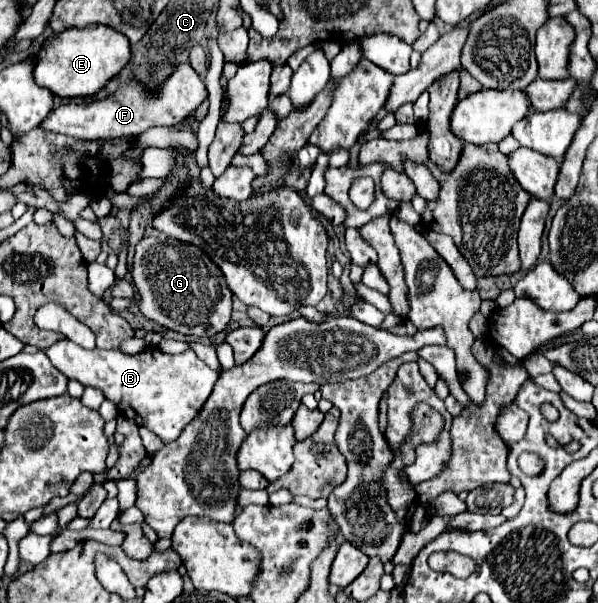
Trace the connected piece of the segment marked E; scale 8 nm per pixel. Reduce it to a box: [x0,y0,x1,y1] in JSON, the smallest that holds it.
[34,25,130,97]

